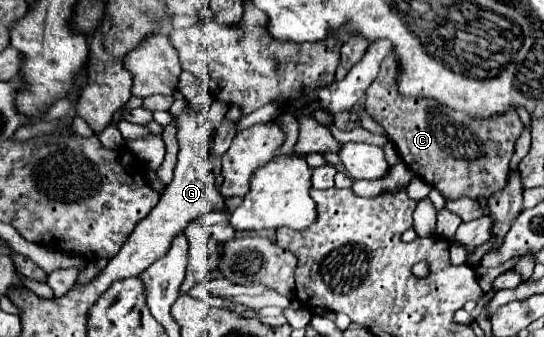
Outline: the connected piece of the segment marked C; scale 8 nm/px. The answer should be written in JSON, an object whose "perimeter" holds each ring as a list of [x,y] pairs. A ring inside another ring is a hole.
{"perimeter":[[[391,54],[383,60],[379,76],[367,90],[365,110],[383,126],[401,160],[445,198],[489,198],[493,192],[505,188],[509,160],[523,130],[517,112],[509,110],[509,114],[501,114],[501,118],[483,120],[449,110],[449,106],[441,106],[441,102],[401,98],[401,94],[397,94],[397,58]]]}

